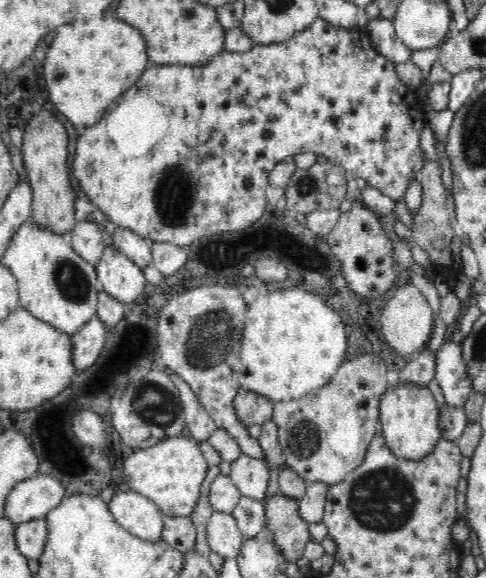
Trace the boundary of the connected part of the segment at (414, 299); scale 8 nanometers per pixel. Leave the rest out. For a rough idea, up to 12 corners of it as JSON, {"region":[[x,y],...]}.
{"region":[[413,284],[381,309],[382,335],[409,361],[426,349],[434,311]]}

